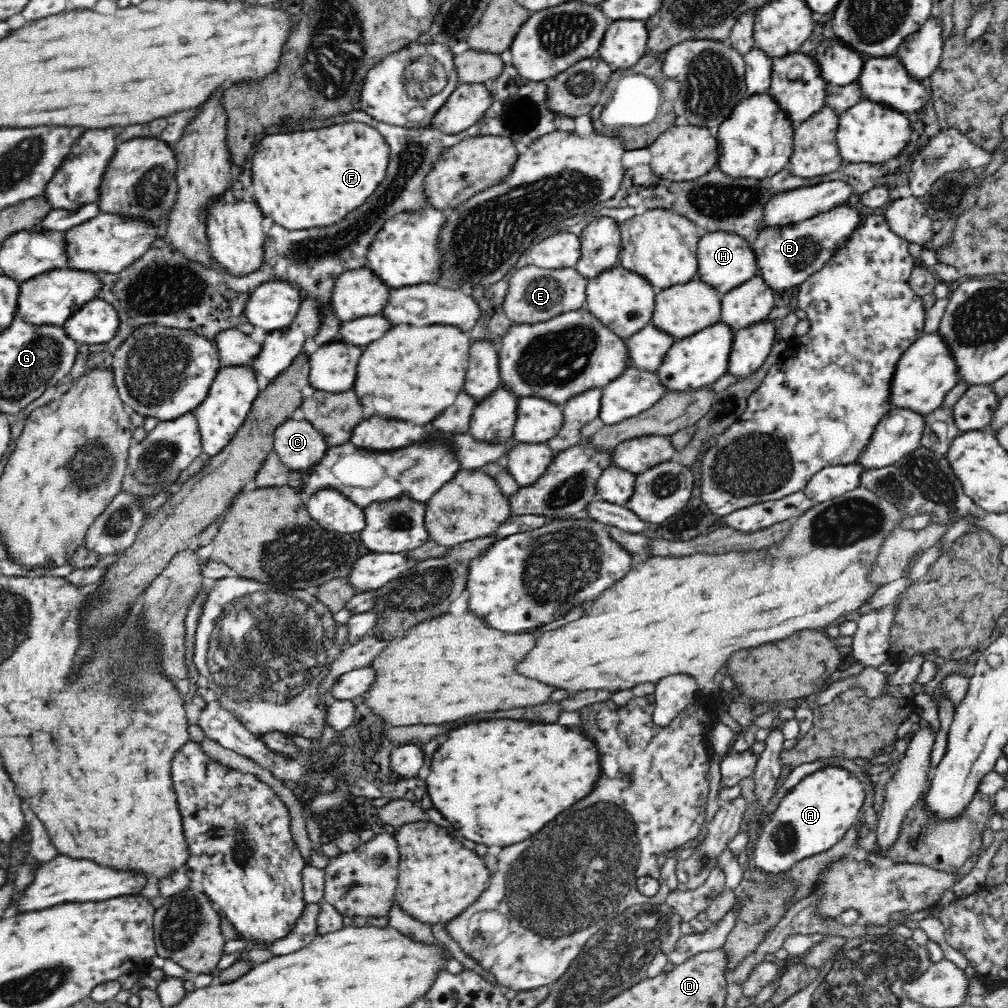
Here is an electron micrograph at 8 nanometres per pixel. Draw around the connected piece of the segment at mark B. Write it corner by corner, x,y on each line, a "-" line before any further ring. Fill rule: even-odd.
853,201
834,206
832,210
809,220
784,226
761,229
752,247
760,274
775,292
791,291
807,282
812,274
824,269
832,256
851,241
852,234
863,225
862,210
851,206

